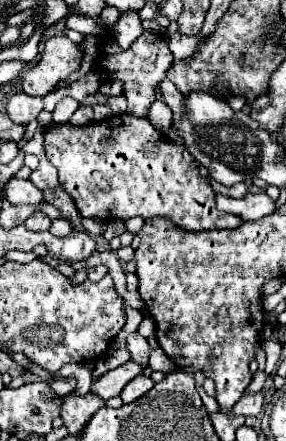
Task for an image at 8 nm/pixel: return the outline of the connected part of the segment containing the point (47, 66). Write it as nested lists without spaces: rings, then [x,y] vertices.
[[[65,35],[47,39],[37,65],[27,69],[23,75],[23,91],[27,95],[45,97],[57,87],[57,83],[69,79],[71,73],[79,71],[81,59],[83,53],[79,45],[69,41]]]

